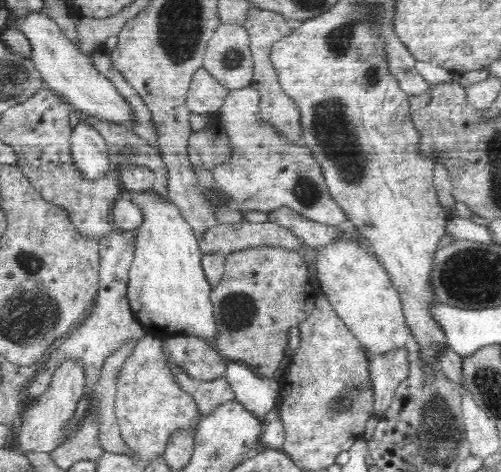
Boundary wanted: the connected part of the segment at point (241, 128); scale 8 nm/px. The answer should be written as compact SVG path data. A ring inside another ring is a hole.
M252 86L231 90L226 96L224 105L220 107L219 119L223 130L227 132L229 145L231 146L232 160L224 162L212 169L216 185L231 198L233 207L241 212L266 212L271 213L281 206L288 206L299 212L302 217L320 224L330 226L347 223L347 216L330 196L328 185L323 177L322 168L314 159L314 154L307 146L296 142L289 142L287 138L280 136L269 124L261 122L257 118L257 106L260 94Z

